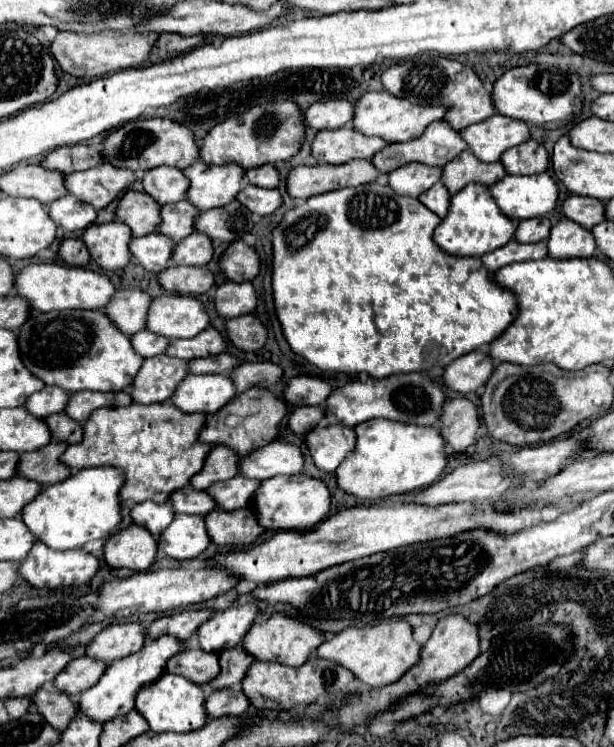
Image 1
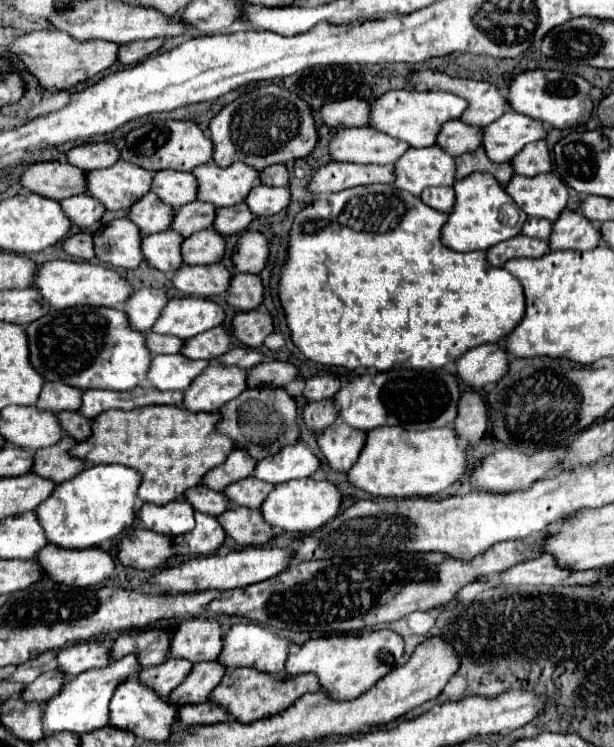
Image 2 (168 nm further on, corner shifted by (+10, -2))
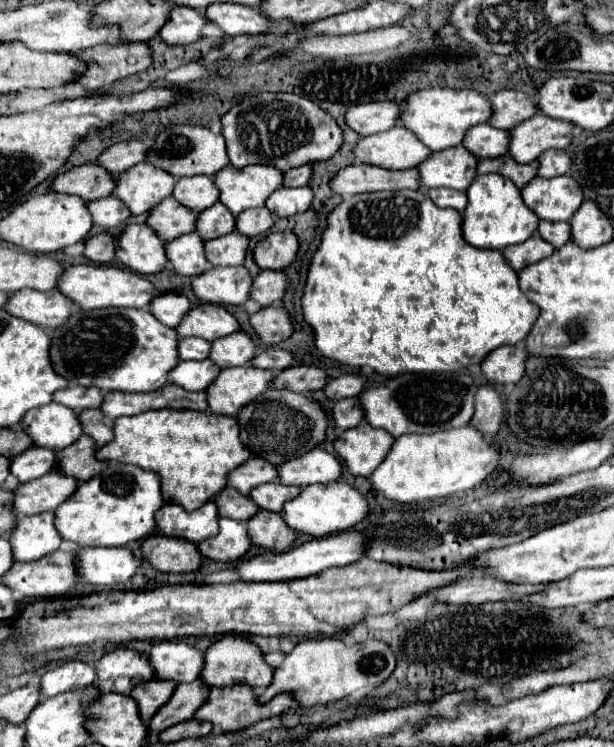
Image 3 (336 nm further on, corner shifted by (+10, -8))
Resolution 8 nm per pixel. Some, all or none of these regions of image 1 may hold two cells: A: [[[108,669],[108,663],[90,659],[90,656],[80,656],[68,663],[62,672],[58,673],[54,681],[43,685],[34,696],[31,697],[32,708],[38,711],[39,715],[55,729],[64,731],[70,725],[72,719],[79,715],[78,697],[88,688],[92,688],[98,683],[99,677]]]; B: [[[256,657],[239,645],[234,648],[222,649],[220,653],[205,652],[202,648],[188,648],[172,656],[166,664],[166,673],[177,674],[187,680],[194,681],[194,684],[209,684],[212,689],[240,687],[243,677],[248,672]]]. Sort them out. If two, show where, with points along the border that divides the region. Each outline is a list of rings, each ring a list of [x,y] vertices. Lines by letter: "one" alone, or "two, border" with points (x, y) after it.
A: two, border (51, 682), (59, 690), (65, 691), (76, 700)
B: two, border (219, 653), (219, 671), (208, 683)

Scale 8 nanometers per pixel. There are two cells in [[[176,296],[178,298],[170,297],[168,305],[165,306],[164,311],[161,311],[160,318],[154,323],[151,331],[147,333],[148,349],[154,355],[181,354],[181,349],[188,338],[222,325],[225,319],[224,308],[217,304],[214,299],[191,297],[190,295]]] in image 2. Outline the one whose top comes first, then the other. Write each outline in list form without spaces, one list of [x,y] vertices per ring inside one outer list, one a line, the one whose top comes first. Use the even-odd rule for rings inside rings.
[[[176,295],[170,297],[168,305],[161,311],[160,318],[152,326],[155,334],[188,338],[220,326],[223,323],[224,308],[214,299]]]
[[[149,331],[146,336],[148,349],[154,355],[181,354],[185,345],[185,339],[173,337],[172,335],[155,334]]]

